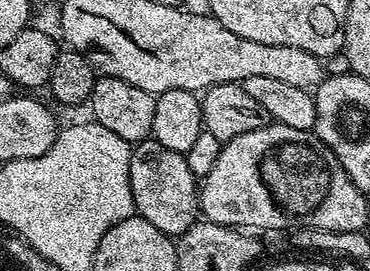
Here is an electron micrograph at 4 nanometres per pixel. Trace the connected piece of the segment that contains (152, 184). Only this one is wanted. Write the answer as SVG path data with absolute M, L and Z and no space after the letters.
M155 140L139 141L131 151L131 195L136 216L147 219L168 237L178 238L199 220L199 178L187 167L187 159L179 151L163 147Z

